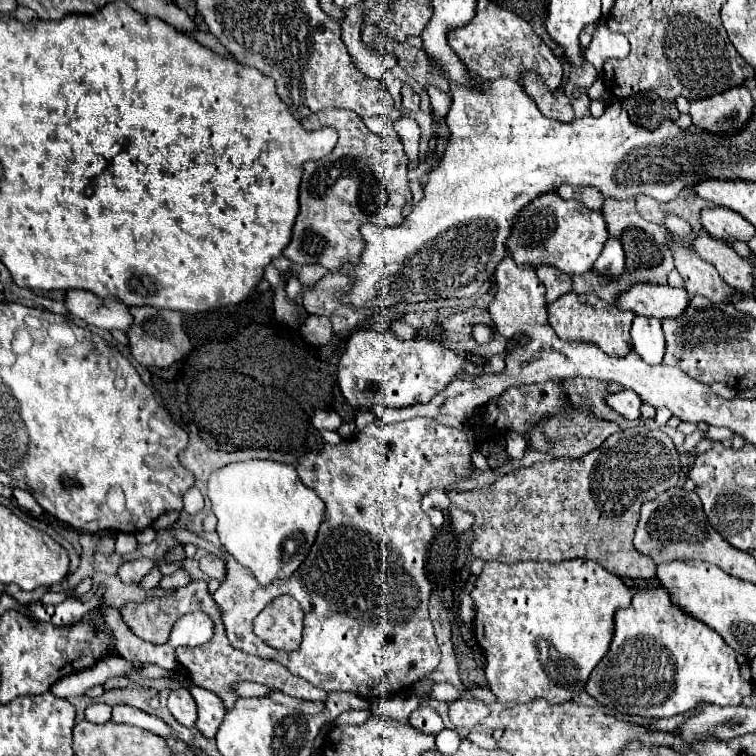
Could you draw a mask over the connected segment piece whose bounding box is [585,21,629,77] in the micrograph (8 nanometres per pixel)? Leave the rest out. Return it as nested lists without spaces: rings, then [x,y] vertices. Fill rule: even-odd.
[[[605,21],[597,29],[597,33],[593,35],[591,45],[585,49],[585,59],[597,69],[597,77],[603,75],[603,63],[609,57],[627,57],[627,55],[629,55],[627,37],[621,33],[611,33],[607,29]]]

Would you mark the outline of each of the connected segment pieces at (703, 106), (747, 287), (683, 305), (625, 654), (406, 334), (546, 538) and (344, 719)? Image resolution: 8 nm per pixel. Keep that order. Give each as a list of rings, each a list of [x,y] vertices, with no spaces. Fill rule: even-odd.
[[[747,87],[729,89],[705,101],[691,101],[691,121],[709,133],[739,133],[753,115],[753,99]]]
[[[701,231],[693,241],[691,241],[693,251],[707,263],[715,265],[725,283],[731,287],[751,293],[755,281],[753,281],[753,265],[745,259],[741,259],[731,247],[727,247],[723,241],[713,239],[709,233]]]
[[[639,283],[633,285],[627,293],[623,293],[617,301],[617,307],[625,311],[633,311],[635,315],[645,317],[681,317],[689,307],[689,295],[685,289],[673,289],[669,285],[649,285]]]
[[[663,587],[639,591],[633,595],[631,609],[617,609],[615,611],[615,631],[613,641],[607,655],[597,663],[589,681],[585,683],[585,693],[589,693],[595,701],[611,711],[631,715],[631,717],[645,717],[645,719],[663,719],[687,713],[695,709],[701,701],[713,705],[737,705],[743,697],[751,695],[753,679],[747,673],[745,665],[745,679],[741,677],[741,669],[737,663],[737,653],[713,633],[701,621],[685,615],[669,601],[669,593]]]
[[[395,321],[393,325],[393,333],[399,337],[399,339],[411,339],[417,331],[413,327],[409,327],[405,321]]]
[[[635,425],[635,427],[629,427],[625,431],[619,431],[619,433],[613,433],[607,441],[603,441],[603,445],[595,451],[591,451],[589,455],[581,457],[581,459],[553,459],[553,461],[545,461],[545,463],[535,463],[531,467],[521,467],[521,469],[515,469],[507,475],[503,475],[501,479],[497,479],[495,483],[491,485],[485,485],[481,489],[471,489],[471,491],[447,491],[447,497],[451,499],[453,505],[469,511],[475,515],[475,523],[473,523],[473,529],[475,529],[475,541],[471,545],[471,553],[473,557],[477,559],[483,559],[483,561],[499,561],[499,563],[519,563],[519,561],[549,561],[549,563],[559,563],[559,561],[565,561],[565,559],[591,559],[591,561],[597,561],[603,569],[607,569],[609,573],[617,575],[617,577],[631,577],[631,579],[651,579],[655,577],[655,563],[649,559],[649,557],[643,557],[641,553],[635,551],[633,547],[633,533],[637,529],[637,521],[639,521],[639,507],[645,503],[645,501],[651,501],[653,497],[665,493],[667,489],[675,487],[677,481],[679,481],[679,475],[681,475],[681,463],[679,463],[679,453],[675,451],[675,445],[673,441],[663,433],[663,431],[653,431],[653,429],[647,429],[643,425]]]
[[[351,709],[335,719],[335,725],[361,725],[371,715],[369,709]]]

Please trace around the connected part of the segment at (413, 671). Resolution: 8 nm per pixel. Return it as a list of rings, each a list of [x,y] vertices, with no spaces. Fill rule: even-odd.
[[[553,379],[525,387],[511,387],[497,399],[485,403],[481,407],[481,413],[467,421],[469,433],[441,425],[433,419],[415,417],[393,425],[375,419],[371,425],[359,431],[353,441],[343,439],[339,445],[323,445],[323,449],[299,457],[295,465],[297,475],[301,477],[303,485],[307,485],[321,497],[321,501],[325,503],[325,515],[307,559],[289,581],[273,581],[271,585],[261,587],[249,573],[245,573],[247,569],[241,569],[241,565],[229,553],[225,553],[226,561],[220,547],[203,541],[193,533],[187,533],[185,529],[175,531],[179,541],[195,543],[197,549],[205,549],[207,553],[213,553],[222,559],[225,564],[227,562],[229,575],[213,593],[213,599],[221,609],[221,619],[229,643],[243,653],[279,661],[283,667],[287,667],[289,673],[303,677],[305,681],[319,689],[325,689],[327,693],[349,691],[367,699],[395,697],[399,691],[407,689],[407,685],[429,679],[429,675],[439,665],[441,651],[435,643],[433,625],[427,613],[433,590],[433,581],[427,573],[427,545],[431,543],[435,531],[429,523],[427,513],[421,509],[421,497],[427,495],[431,489],[447,489],[449,485],[471,477],[471,455],[479,439],[483,442],[491,433],[494,433],[494,438],[499,436],[498,431],[491,432],[490,427],[493,426],[481,422],[483,416],[506,416],[506,420],[511,420],[513,429],[519,429],[521,425],[521,435],[525,435],[533,425],[559,415],[565,407],[571,405],[563,383],[563,379]],[[279,595],[295,597],[305,613],[301,649],[293,653],[271,649],[255,637],[251,627],[253,619],[263,611],[265,601],[273,601]]]

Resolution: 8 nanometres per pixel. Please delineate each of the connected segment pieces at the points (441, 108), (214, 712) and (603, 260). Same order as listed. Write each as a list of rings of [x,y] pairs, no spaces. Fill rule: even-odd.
[[[425,87],[429,97],[431,97],[431,107],[433,107],[433,115],[435,117],[445,117],[451,105],[451,99],[447,93],[443,93],[439,87]]]
[[[197,685],[189,687],[189,693],[193,695],[195,705],[197,705],[197,721],[195,721],[197,731],[203,737],[213,739],[217,733],[217,727],[221,725],[223,715],[225,715],[225,707],[221,703],[221,697],[217,697],[217,693],[197,687]]]
[[[607,239],[601,257],[597,257],[597,261],[593,263],[593,271],[597,275],[607,275],[611,279],[619,279],[623,269],[625,269],[625,253],[623,253],[621,241]]]

